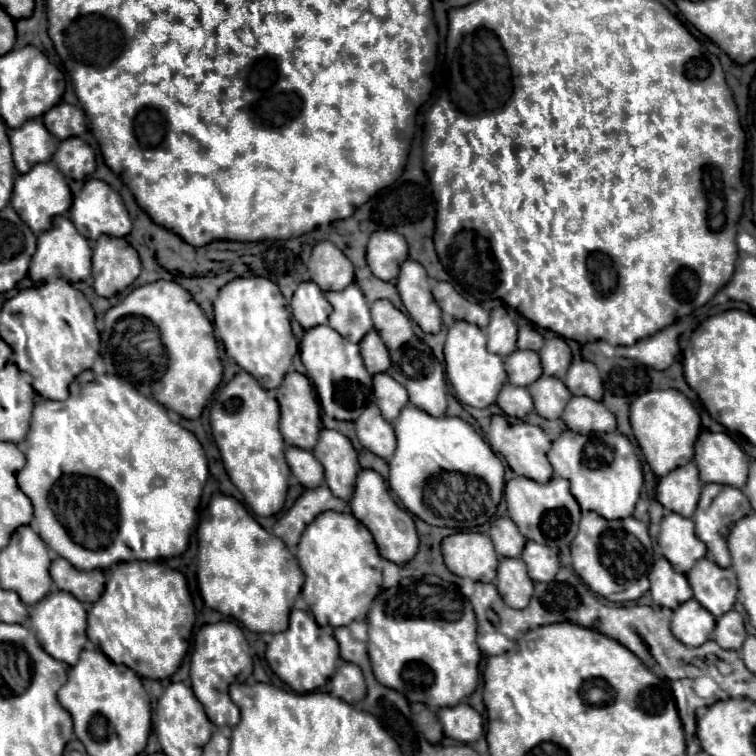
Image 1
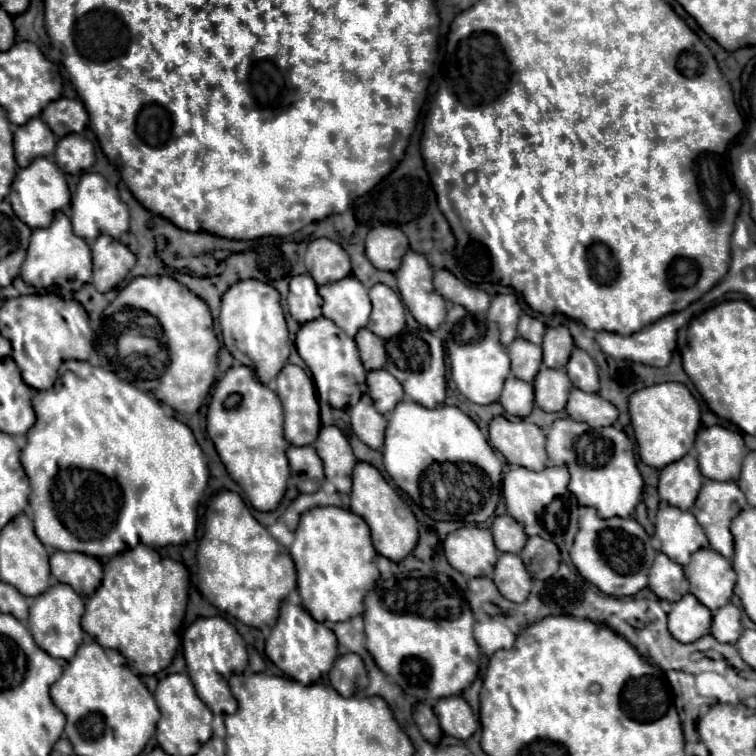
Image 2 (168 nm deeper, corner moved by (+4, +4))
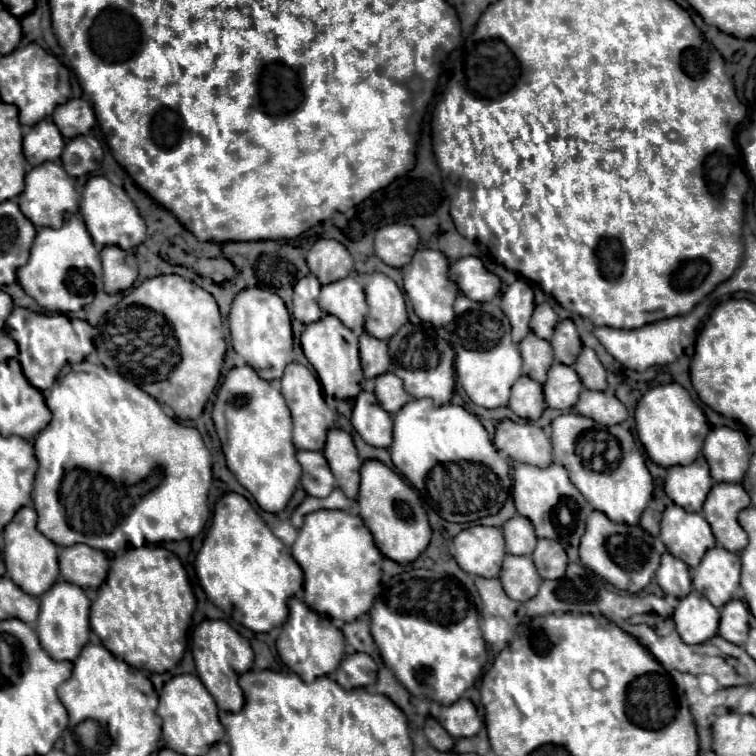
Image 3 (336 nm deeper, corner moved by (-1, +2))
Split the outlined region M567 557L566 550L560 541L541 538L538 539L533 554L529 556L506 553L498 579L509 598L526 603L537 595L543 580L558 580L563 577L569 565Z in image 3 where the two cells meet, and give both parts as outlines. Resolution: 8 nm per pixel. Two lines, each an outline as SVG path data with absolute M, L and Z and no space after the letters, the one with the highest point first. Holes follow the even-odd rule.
M538 539L531 559L537 573L543 580L558 580L563 577L568 567L568 555L560 541L554 539Z
M509 553L504 556L498 579L507 596L521 603L526 603L537 595L543 581L537 573L537 567L534 567L531 555Z

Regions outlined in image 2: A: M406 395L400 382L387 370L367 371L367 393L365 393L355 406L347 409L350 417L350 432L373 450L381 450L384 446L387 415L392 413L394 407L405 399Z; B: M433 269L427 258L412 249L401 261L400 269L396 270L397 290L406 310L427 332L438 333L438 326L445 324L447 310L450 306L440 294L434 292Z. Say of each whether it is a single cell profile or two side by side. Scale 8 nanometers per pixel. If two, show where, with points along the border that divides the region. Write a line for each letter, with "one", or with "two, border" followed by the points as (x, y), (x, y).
A: two, border (367, 393), (372, 404), (385, 416)
B: one

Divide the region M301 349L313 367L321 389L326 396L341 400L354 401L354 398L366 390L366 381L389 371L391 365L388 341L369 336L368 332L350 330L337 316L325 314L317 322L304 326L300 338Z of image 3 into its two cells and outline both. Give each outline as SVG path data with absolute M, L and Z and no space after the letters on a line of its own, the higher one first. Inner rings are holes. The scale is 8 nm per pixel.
M325 314L317 322L304 326L300 340L301 349L313 367L326 396L353 402L359 393L366 390L366 386L363 386L366 380L360 364L357 330L346 328L337 316Z
M361 330L358 334L360 364L366 381L389 371L391 365L388 341L369 336Z

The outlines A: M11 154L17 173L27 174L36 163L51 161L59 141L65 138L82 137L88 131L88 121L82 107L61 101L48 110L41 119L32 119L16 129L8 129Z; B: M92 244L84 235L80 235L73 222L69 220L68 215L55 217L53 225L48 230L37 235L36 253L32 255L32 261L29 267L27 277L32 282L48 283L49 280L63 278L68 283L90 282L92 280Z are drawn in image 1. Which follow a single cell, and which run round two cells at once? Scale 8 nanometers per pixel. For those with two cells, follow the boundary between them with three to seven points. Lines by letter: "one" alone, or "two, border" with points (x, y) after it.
A: two, border (41, 119), (46, 128), (59, 140)
B: one

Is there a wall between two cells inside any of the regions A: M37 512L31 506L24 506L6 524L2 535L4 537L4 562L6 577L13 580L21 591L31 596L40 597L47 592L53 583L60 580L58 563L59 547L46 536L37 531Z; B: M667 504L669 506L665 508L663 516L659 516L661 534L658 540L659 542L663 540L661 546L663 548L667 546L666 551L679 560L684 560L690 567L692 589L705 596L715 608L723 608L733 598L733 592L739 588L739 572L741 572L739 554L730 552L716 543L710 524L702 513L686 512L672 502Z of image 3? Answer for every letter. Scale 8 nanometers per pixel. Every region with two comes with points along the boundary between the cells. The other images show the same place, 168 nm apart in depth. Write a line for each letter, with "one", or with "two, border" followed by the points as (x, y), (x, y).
A: one
B: two, border (717, 544), (711, 547), (702, 556), (699, 563), (690, 569)

